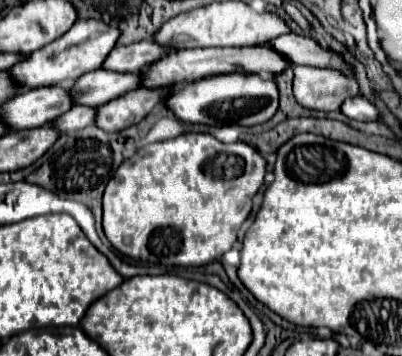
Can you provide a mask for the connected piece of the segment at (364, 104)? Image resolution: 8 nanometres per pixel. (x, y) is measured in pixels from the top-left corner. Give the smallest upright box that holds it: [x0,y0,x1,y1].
[340,96,378,122]

